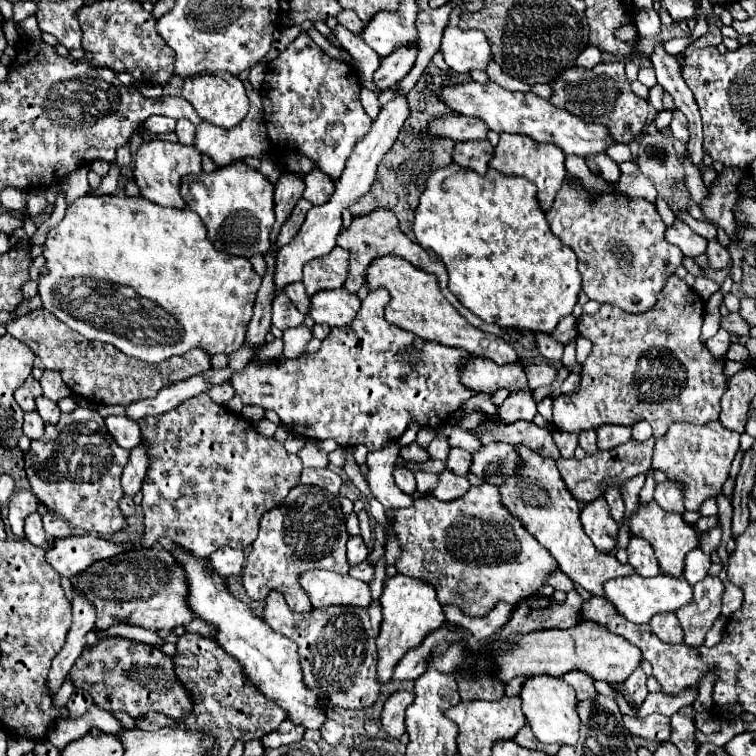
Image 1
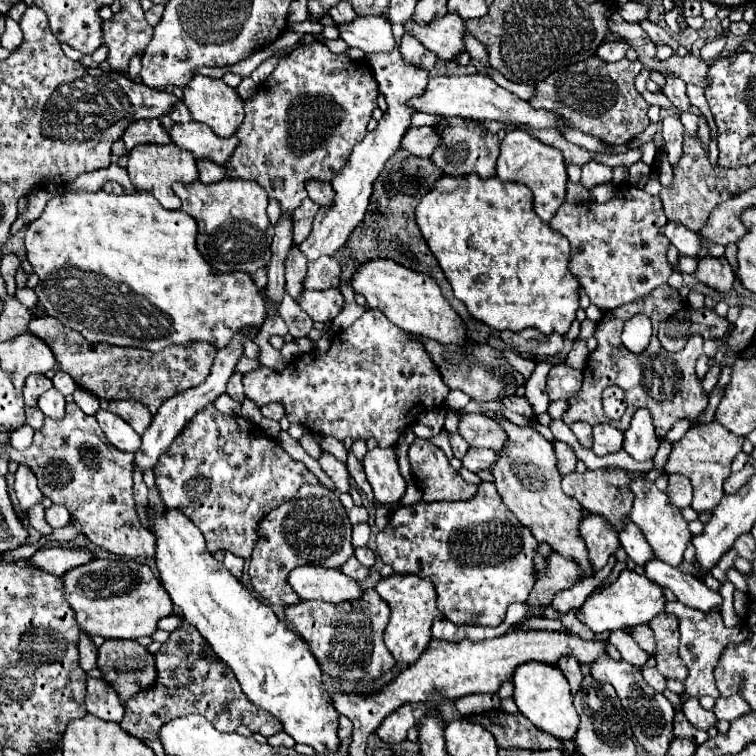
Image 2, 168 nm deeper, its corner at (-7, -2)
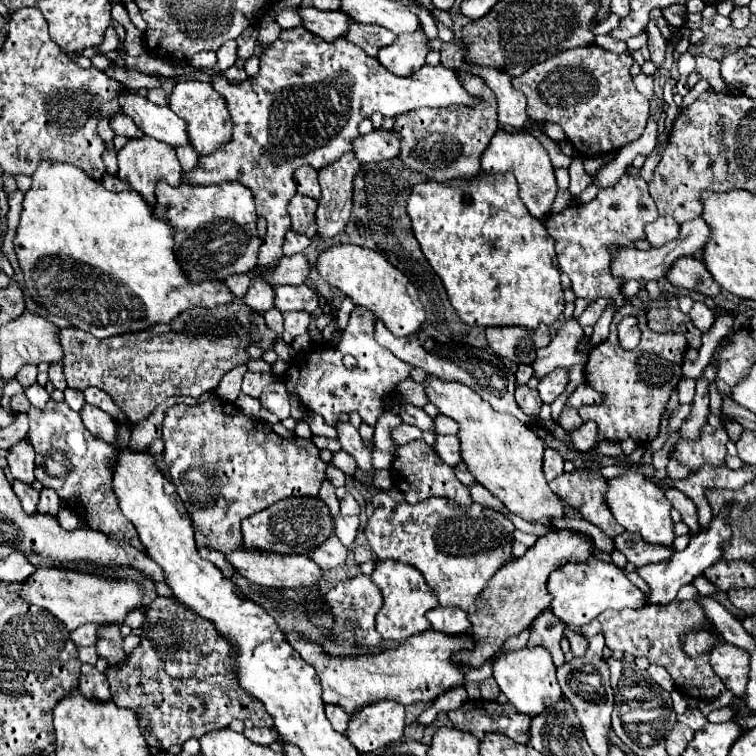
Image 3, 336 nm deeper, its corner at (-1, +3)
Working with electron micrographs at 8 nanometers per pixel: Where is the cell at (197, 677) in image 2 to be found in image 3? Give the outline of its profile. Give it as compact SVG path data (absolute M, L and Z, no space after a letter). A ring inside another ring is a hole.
M156 597L144 611L140 645L126 657L120 667L108 667L104 675L110 683L112 699L120 707L130 707L138 713L140 729L148 747L168 751L172 745L182 745L190 737L200 739L210 731L228 727L232 719L250 719L254 727L272 727L272 717L264 711L264 705L240 687L236 663L232 661L232 645L216 631L212 621L202 619L184 605L176 605L166 597Z

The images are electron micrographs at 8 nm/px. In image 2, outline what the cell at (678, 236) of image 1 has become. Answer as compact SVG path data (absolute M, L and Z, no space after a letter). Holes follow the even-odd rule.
M668 221L668 224L662 228L662 234L668 236L668 240L678 248L678 252L682 256L692 256L696 258L700 248L702 248L702 240L696 232L688 230L686 226L682 224L676 224L676 222Z

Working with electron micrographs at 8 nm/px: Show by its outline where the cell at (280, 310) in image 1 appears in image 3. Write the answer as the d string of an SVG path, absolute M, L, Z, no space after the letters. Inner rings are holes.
M306 311L284 313L284 331L290 333L292 337L298 337L298 335L302 335L302 333L308 331L310 321L312 321L312 315L306 313Z

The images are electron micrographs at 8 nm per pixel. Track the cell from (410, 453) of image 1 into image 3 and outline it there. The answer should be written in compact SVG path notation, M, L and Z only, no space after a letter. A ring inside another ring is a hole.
M422 439L410 441L408 445L402 445L402 447L396 449L394 461L392 461L392 483L394 483L394 487L398 487L404 493L404 499L410 505L416 505L418 501L424 501L424 499L434 497L434 495L452 499L452 501L456 501L456 503L460 503L464 507L472 505L468 487L464 487L458 481L452 467L448 467L446 463L440 463L440 457Z

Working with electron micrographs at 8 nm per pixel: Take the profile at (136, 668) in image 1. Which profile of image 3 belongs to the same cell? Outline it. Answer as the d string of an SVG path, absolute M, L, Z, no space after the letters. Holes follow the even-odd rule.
M100 625L98 627L98 641L96 641L98 655L104 657L110 667L118 667L124 663L126 653L122 649L122 635L120 635L120 625Z

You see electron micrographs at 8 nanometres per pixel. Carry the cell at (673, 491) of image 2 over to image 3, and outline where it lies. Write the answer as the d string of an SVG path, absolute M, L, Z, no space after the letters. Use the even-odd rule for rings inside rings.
M670 459L666 471L668 471L668 477L670 477L670 479L684 479L684 477L690 475L690 469L688 469L684 463L676 461L676 459Z

